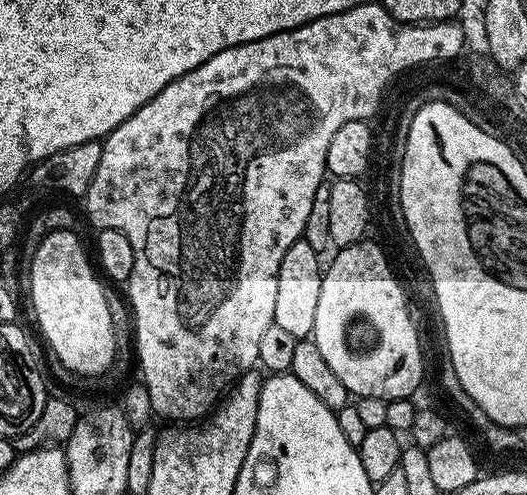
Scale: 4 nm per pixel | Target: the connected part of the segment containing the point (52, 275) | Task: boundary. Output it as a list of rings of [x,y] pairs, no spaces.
[[[73,229],[56,230],[39,243],[30,267],[27,297],[33,300],[37,325],[46,343],[53,348],[52,356],[60,359],[71,371],[83,377],[96,378],[97,373],[104,374],[110,368],[119,346],[104,298],[106,286],[101,283],[102,278],[95,272],[90,254],[89,257],[85,254],[75,234]]]

